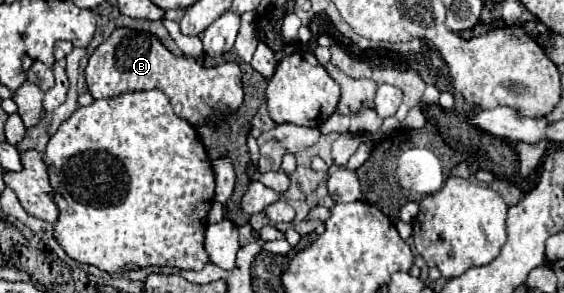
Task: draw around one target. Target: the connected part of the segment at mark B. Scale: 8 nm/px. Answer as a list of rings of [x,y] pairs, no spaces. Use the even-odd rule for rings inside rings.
[[[116,28],[108,40],[104,40],[88,60],[84,70],[88,90],[94,98],[112,98],[130,90],[162,90],[174,108],[174,112],[198,126],[214,114],[234,112],[244,98],[240,68],[236,62],[226,62],[214,68],[198,64],[196,58],[172,54],[154,34],[136,32],[130,28]]]

